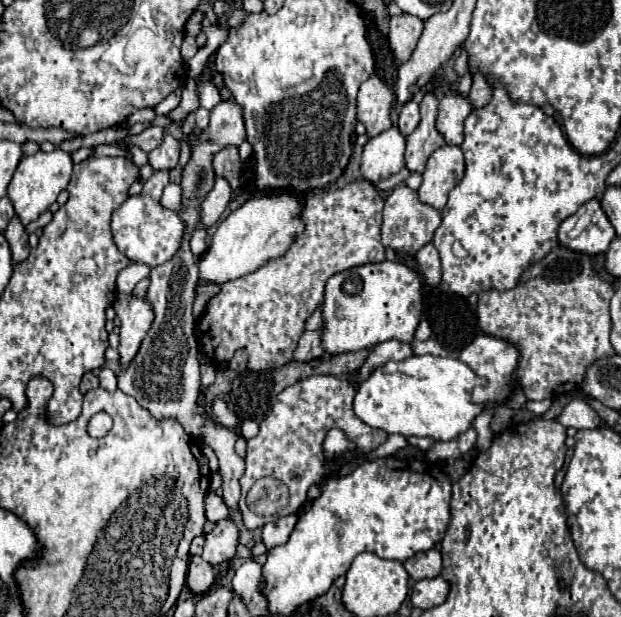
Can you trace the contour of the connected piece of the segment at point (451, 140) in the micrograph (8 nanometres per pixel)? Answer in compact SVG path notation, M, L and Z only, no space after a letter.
M450 83L444 89L444 95L438 103L438 117L436 117L436 129L444 137L446 145L460 145L464 135L464 121L474 111L472 101L458 93Z

